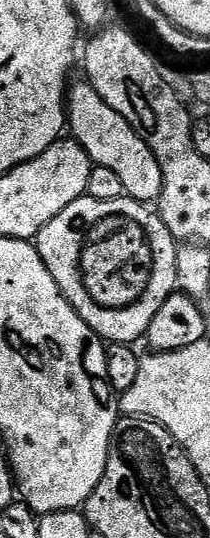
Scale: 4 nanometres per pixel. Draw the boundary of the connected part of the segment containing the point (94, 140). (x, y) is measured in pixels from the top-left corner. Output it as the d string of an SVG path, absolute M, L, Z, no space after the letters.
M81 81L68 88L67 91L67 131L80 147L88 153L89 159L95 165L105 165L110 162L115 177L123 181L125 195L130 199L139 201L146 205L156 204L157 198L161 196L163 187L163 173L155 153L141 138L95 93L95 89L87 81Z

